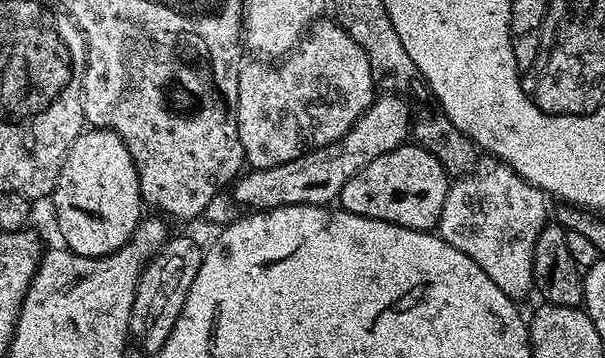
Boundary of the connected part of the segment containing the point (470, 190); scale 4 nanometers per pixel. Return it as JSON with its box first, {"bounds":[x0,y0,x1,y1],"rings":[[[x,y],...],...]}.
{"bounds":[438,155,550,299],"rings":[[[484,155],[473,173],[466,173],[449,184],[438,236],[450,243],[450,247],[458,247],[462,255],[470,255],[508,297],[520,299],[534,285],[534,243],[538,243],[538,235],[550,217],[544,201],[547,201],[545,194],[538,187],[519,177],[504,162]]]}

